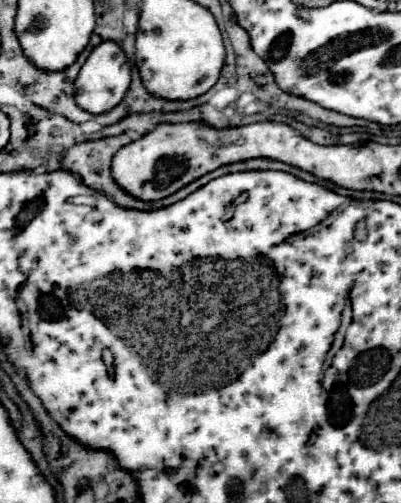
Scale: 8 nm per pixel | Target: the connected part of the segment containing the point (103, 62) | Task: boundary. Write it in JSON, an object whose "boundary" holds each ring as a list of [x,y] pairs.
{"boundary":[[[107,40],[107,42],[101,42],[83,64],[75,80],[75,102],[79,108],[83,108],[89,114],[105,114],[123,100],[129,84],[131,84],[131,70],[129,70],[127,58],[117,42]]]}

